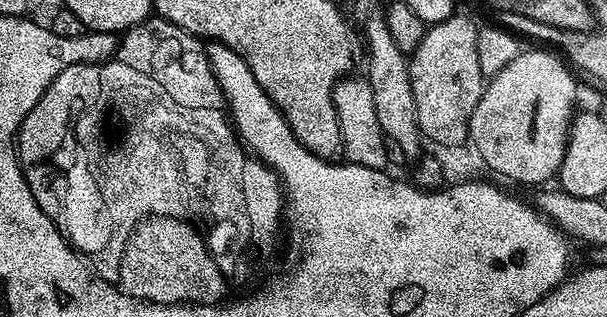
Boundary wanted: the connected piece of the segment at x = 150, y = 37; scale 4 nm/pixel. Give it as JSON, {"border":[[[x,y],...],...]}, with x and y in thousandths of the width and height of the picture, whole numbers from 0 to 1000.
{"border":[[[250,50],[237,73],[217,85],[196,123],[194,151],[188,174],[176,192],[143,196],[138,202],[120,202],[100,218],[96,237],[87,243],[79,284],[63,315],[56,319],[56,344],[40,372],[36,401],[30,410],[26,432],[26,476],[30,514],[66,662],[79,675],[79,688],[92,716],[102,729],[102,741],[115,760],[115,779],[133,801],[165,861],[180,896],[189,896],[199,921],[221,934],[231,921],[231,858],[237,858],[237,839],[211,839],[201,820],[198,826],[198,776],[201,751],[211,738],[221,694],[241,669],[267,669],[267,675],[300,675],[297,694],[316,700],[320,669],[349,669],[356,688],[372,688],[372,700],[362,700],[362,719],[376,726],[356,726],[356,751],[349,751],[353,782],[369,782],[376,770],[386,770],[409,738],[409,776],[418,776],[427,801],[445,795],[451,767],[458,757],[458,694],[468,681],[468,580],[460,568],[456,543],[430,514],[423,492],[414,486],[402,464],[384,388],[376,375],[367,290],[354,237],[349,233],[348,202],[341,189],[338,142],[328,117],[315,110],[297,82],[277,69],[262,50]]]}

